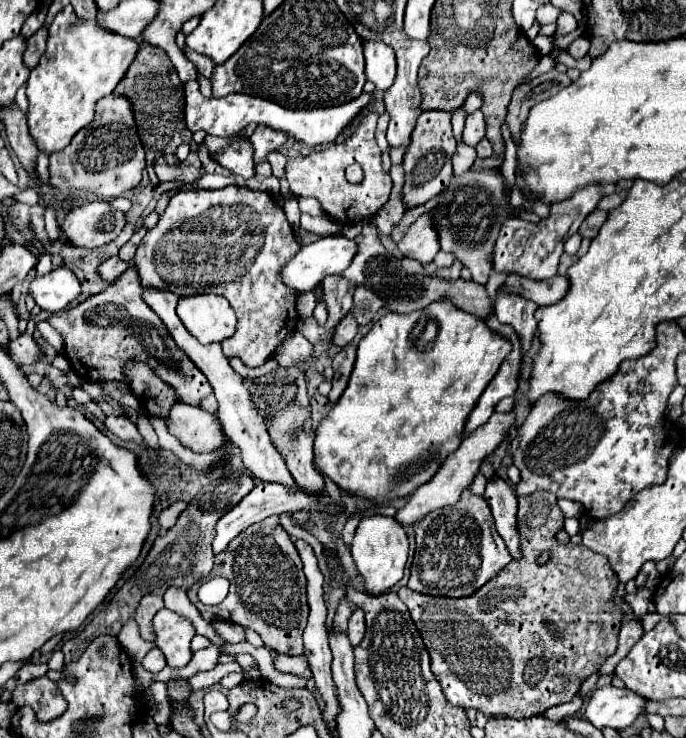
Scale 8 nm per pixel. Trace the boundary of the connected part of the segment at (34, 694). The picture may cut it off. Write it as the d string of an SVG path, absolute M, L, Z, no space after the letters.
M39 677L39 679L33 679L29 683L17 685L15 691L13 691L13 699L11 701L15 705L29 705L29 707L33 707L33 711L39 717L39 721L55 719L67 707L67 701L59 693L57 683L49 681L47 677Z

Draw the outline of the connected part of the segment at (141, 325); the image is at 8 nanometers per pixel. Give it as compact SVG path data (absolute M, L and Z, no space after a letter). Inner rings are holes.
M131 263L129 269L121 273L117 281L113 281L103 293L93 295L77 307L53 313L49 323L63 335L65 357L69 359L73 371L83 377L83 381L99 383L105 379L119 379L125 383L127 377L121 373L123 361L141 359L147 361L163 381L175 387L179 401L183 403L199 405L207 395L213 393L203 373L199 373L199 369L191 365L191 359L187 359L185 353L177 349L163 321L159 321L153 309L143 301L135 263Z

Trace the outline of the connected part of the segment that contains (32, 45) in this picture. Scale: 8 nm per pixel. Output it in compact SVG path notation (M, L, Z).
M41 27L35 35L31 35L31 37L27 39L27 51L25 51L25 55L23 55L25 67L33 69L33 67L39 63L41 55L45 53L45 41L47 41L47 29L45 29L45 27Z

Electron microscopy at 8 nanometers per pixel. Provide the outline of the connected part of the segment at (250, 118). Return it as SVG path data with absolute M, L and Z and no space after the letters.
M189 81L185 83L185 113L187 113L187 127L191 131L199 131L203 129L209 135L215 137L235 137L245 125L249 123L257 123L257 125L265 125L271 127L275 131L283 131L289 137L293 137L295 141L307 145L307 147L317 147L317 145L325 145L325 143L333 143L343 129L371 103L375 101L373 93L363 93L361 97L357 97L355 101L337 105L337 107L327 107L327 109L311 109L311 111L293 111L293 109L283 109L281 105L275 105L273 101L261 99L261 97L251 97L247 93L229 93L227 97L213 97L213 99L205 99L199 91L199 83L197 81Z

